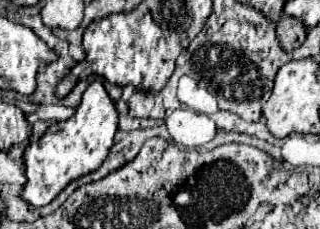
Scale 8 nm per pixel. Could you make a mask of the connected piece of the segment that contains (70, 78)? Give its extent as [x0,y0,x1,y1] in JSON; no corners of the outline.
[57,70,77,98]

